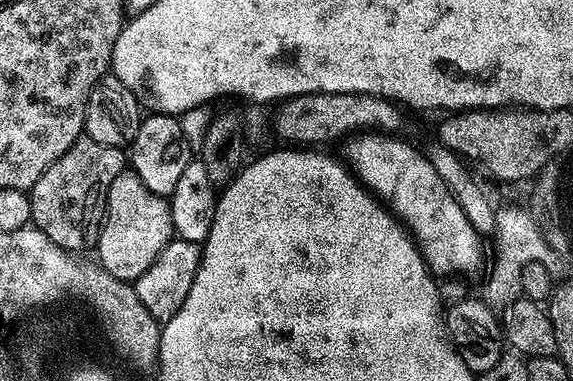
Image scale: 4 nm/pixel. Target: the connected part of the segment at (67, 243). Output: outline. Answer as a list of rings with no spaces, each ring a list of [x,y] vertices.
[[[82,135],[81,139],[76,140],[71,146],[71,150],[67,150],[63,158],[56,160],[45,171],[43,178],[39,178],[39,182],[35,182],[35,186],[29,189],[32,223],[40,232],[47,234],[47,238],[51,238],[55,246],[64,248],[70,254],[81,254],[84,248],[92,249],[101,233],[101,225],[105,218],[105,203],[107,194],[111,190],[111,182],[115,182],[118,174],[126,171],[126,168],[127,156],[122,149],[115,146],[103,146],[90,136]]]

